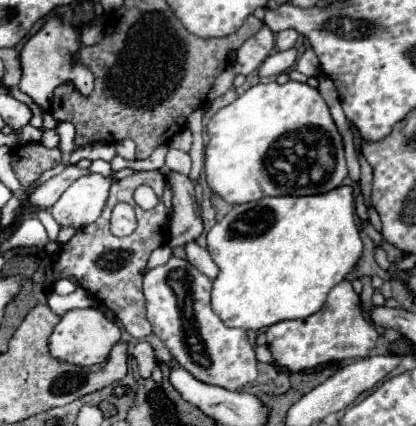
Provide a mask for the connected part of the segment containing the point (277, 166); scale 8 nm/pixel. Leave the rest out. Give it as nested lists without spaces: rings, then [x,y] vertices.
[[[288,80],[286,84],[260,82],[238,96],[230,106],[222,108],[208,124],[210,142],[206,146],[206,180],[214,194],[230,204],[244,204],[260,200],[262,196],[288,196],[288,194],[320,194],[334,190],[348,174],[344,160],[342,136],[334,124],[328,104],[318,88],[306,82]]]

